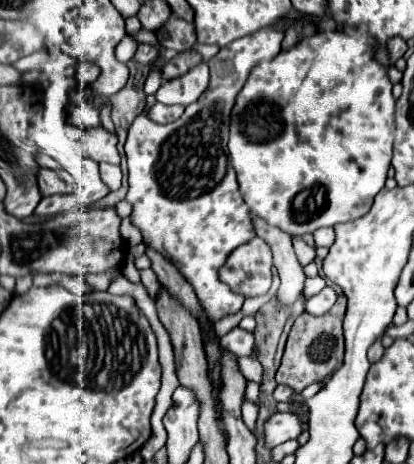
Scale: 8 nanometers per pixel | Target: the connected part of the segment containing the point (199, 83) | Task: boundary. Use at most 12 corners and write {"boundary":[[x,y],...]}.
{"boundary":[[203,61],[165,81],[155,93],[163,105],[187,107],[209,85]]}

